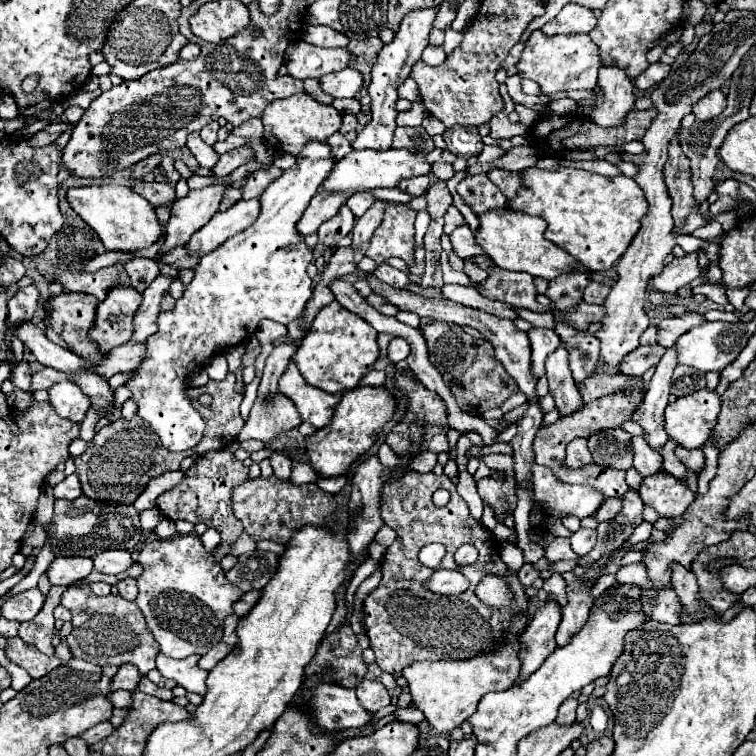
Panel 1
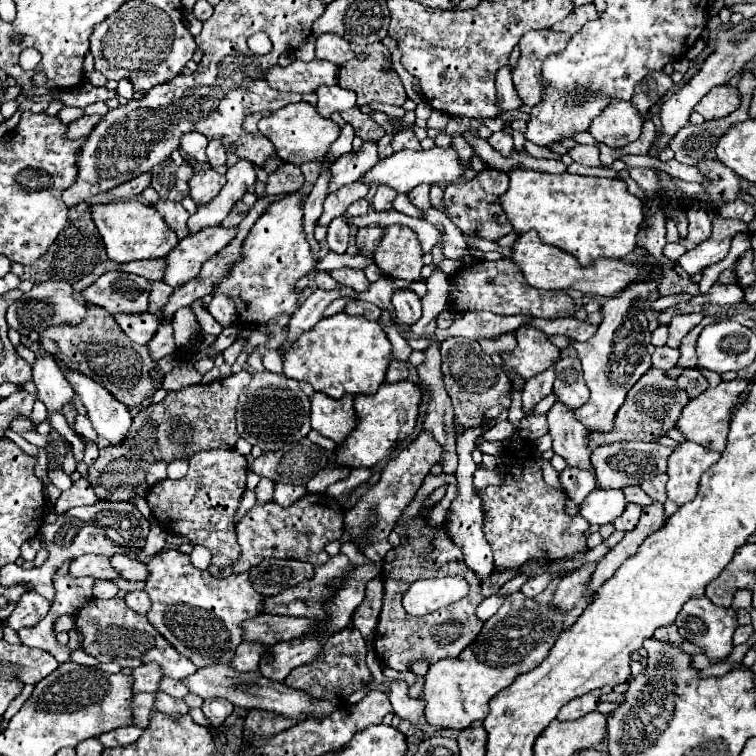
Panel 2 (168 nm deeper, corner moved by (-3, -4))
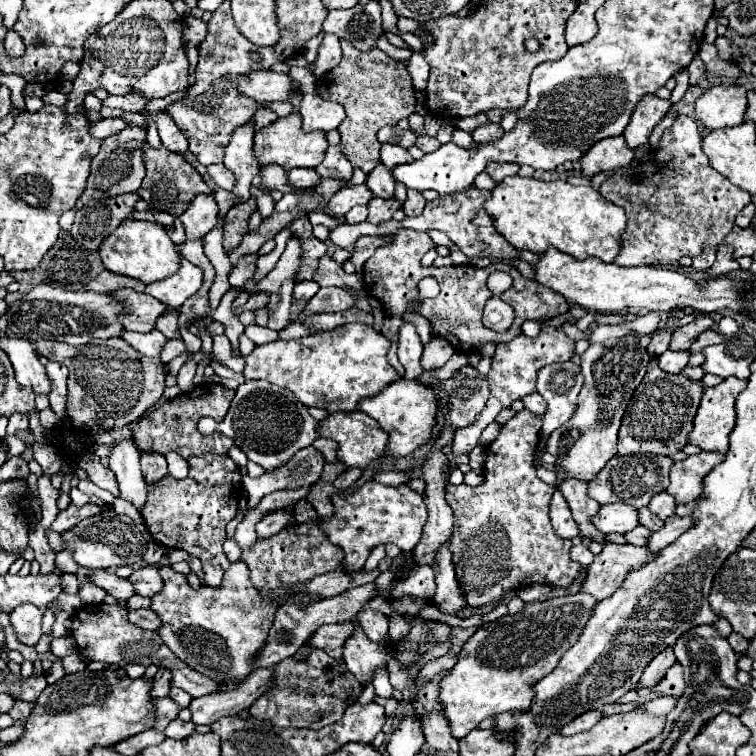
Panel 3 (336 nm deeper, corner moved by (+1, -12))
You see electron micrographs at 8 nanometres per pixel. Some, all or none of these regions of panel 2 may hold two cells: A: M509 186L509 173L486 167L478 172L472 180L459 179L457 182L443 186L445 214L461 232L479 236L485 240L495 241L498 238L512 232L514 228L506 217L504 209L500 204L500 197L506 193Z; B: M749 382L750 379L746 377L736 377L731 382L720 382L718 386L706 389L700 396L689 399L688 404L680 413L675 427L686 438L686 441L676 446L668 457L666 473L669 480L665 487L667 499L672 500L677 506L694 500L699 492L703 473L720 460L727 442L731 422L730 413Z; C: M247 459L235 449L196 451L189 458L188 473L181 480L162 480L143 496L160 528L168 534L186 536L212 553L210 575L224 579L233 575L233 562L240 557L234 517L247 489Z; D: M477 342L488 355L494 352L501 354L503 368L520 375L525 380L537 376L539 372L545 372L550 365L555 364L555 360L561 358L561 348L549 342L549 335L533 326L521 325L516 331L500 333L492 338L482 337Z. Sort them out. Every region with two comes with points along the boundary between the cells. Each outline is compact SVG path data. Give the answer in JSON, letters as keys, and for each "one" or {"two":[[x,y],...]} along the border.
{"A":"one","B":{"two":[[686,440],[700,443],[720,453]]},"C":"one","D":{"two":[[515,331],[514,347],[502,355]]}}

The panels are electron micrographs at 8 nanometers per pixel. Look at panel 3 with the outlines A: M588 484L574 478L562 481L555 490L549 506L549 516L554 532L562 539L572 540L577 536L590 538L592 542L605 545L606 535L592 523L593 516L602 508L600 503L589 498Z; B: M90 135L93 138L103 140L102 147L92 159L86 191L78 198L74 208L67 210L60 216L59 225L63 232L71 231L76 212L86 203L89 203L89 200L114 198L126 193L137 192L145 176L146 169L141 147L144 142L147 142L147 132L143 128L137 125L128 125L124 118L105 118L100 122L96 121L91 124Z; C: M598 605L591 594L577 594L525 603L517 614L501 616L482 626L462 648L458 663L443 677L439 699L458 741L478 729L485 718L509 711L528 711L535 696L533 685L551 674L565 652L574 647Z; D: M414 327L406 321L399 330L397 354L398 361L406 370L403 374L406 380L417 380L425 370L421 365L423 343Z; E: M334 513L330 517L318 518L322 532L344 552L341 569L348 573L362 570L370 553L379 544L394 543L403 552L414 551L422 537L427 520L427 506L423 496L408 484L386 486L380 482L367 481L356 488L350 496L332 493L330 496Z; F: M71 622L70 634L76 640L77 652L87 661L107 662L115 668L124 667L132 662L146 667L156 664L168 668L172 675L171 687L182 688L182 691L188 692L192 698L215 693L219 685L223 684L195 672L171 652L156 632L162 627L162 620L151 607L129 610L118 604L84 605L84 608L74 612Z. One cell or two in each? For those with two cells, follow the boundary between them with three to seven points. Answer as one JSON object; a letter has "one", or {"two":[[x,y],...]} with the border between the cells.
{"A":{"two":[[559,489],[577,525],[578,535]]},"B":{"two":[[129,125],[117,133],[109,135],[103,141]]},"C":"one","D":"one","E":"one","F":{"two":[[129,610],[127,618],[132,623],[144,629],[155,631]]}}

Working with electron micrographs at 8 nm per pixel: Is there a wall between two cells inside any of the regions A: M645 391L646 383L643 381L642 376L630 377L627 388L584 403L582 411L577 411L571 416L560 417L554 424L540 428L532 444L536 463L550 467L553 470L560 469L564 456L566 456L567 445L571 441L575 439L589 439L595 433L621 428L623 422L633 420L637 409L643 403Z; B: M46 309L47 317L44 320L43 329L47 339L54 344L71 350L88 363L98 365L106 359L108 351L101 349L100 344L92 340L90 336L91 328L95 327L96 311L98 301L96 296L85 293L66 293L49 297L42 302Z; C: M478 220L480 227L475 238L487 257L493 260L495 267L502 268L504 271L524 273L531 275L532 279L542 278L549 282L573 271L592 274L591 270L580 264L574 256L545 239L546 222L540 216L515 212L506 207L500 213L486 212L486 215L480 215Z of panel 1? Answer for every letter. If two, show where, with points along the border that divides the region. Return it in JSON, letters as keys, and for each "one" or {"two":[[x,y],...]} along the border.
{"A":"one","B":"one","C":"one"}

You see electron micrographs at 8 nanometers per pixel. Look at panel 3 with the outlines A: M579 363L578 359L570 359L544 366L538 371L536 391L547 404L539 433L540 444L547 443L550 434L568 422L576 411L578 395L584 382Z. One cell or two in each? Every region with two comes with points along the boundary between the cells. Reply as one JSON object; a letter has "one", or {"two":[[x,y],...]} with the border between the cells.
{"A":"one"}

